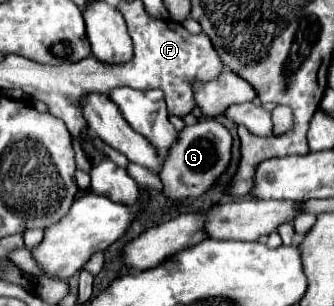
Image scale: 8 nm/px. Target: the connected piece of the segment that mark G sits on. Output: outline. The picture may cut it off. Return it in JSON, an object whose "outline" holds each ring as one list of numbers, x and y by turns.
{"outline":[[215,118,199,120,193,126,185,126,167,156,163,170,159,172,159,178,163,182,163,194,173,202,203,196,217,184,221,174,227,170,231,162,231,146,233,138,229,130]]}

